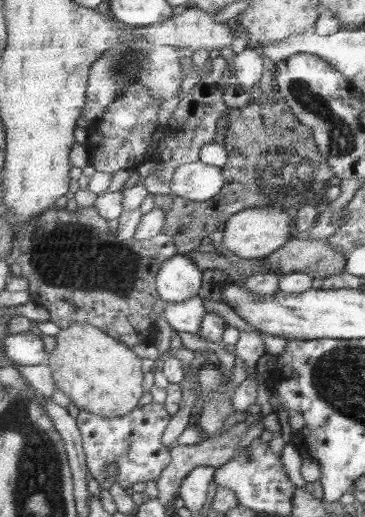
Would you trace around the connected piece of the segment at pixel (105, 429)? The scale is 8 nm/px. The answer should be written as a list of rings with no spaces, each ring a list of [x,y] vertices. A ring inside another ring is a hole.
[[[151,402],[135,408],[130,414],[115,417],[103,417],[82,410],[77,420],[84,439],[88,469],[103,490],[110,491],[113,483],[119,483],[125,490],[133,487],[135,483],[157,483],[163,471],[171,464],[172,451],[162,442],[162,437],[172,415],[167,413],[163,403]],[[106,463],[119,466],[117,475],[107,477],[106,473],[102,473]]]

